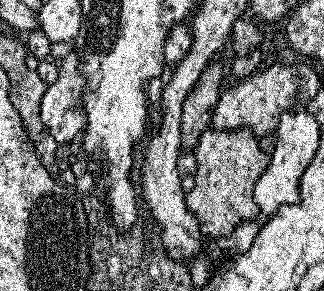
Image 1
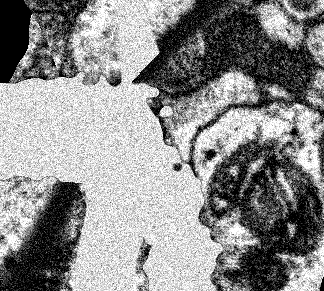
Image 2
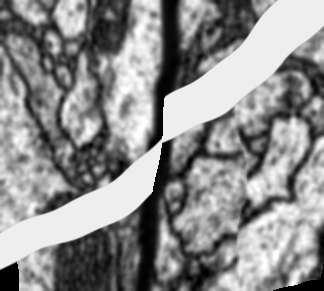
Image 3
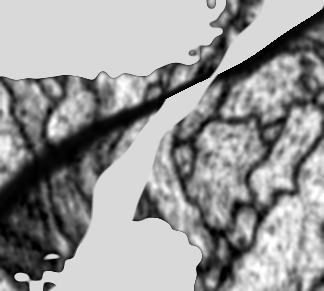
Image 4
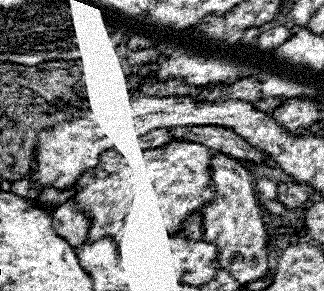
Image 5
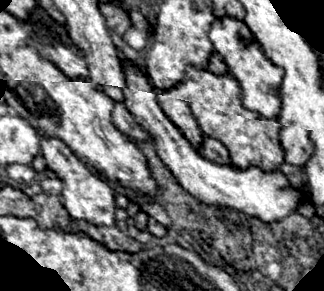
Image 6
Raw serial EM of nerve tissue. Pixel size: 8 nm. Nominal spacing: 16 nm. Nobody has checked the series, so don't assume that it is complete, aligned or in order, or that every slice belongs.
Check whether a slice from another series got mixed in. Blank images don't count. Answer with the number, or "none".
2

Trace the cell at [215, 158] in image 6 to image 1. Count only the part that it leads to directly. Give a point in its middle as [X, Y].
[188, 169]

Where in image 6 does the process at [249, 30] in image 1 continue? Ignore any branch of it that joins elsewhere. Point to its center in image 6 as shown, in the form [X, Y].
[118, 20]

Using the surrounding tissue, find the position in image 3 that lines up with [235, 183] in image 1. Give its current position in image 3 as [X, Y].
[226, 203]

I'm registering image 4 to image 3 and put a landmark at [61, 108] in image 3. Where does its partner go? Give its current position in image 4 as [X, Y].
[48, 119]

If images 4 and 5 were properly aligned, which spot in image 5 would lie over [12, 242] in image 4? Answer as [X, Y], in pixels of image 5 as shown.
[20, 24]

